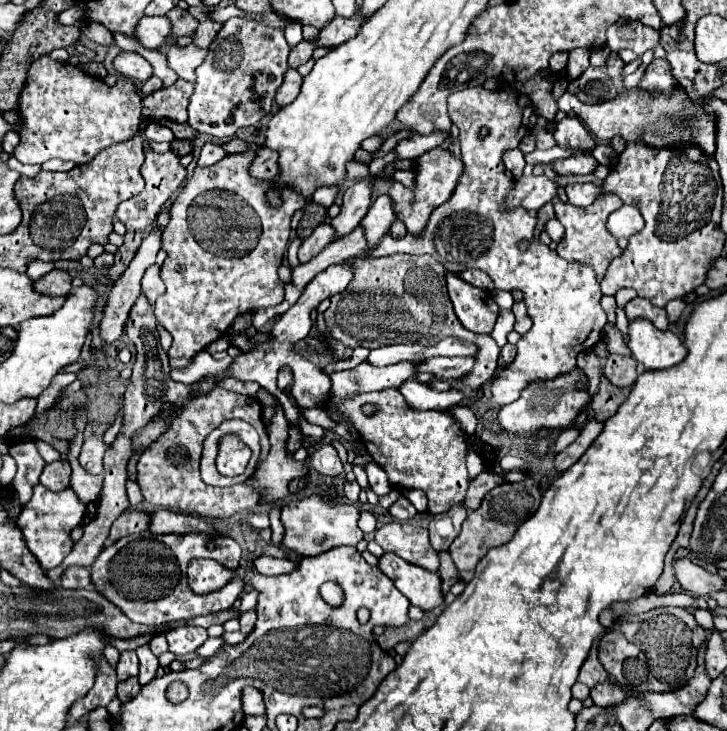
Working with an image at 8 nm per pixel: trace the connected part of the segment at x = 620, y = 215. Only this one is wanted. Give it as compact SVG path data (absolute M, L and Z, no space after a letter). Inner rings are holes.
M623 205L621 209L613 211L607 219L607 229L615 239L629 239L631 235L635 235L637 231L643 229L643 217L639 215L639 211L631 205Z

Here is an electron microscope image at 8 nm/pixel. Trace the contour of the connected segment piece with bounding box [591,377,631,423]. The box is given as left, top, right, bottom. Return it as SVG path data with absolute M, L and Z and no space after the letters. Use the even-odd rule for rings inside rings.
M603 377L599 383L599 391L591 401L591 407L595 411L595 419L599 419L599 423L603 423L607 417L615 415L619 405L629 397L630 391L629 387L615 387L613 383L609 383Z

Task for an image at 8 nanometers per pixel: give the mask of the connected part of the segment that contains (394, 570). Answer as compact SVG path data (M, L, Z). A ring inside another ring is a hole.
M383 553L379 569L395 583L411 605L429 611L443 603L441 577L437 573L423 571L423 567L415 567L395 553Z

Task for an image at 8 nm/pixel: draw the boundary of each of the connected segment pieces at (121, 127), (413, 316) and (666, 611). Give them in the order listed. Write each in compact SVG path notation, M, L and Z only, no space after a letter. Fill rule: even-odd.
M49 55L39 57L27 71L27 81L19 93L19 145L13 157L21 163L45 163L49 159L89 163L99 151L129 141L139 133L141 97L131 79L119 79L109 87L103 79L91 77L81 69L53 61Z
M387 255L379 259L357 259L353 267L355 277L347 291L331 297L331 307L325 313L325 325L333 339L351 349L357 345L377 349L389 343L437 345L445 337L457 337L479 347L473 355L473 371L459 381L465 387L479 389L493 377L501 349L491 335L471 333L459 323L445 289L445 269L439 261L431 255Z
M659 607L643 615L635 641L627 641L619 625L615 625L599 641L599 661L623 687L645 693L645 691L677 691L689 683L695 675L697 653L707 641L707 631L695 621L693 613L681 607Z

